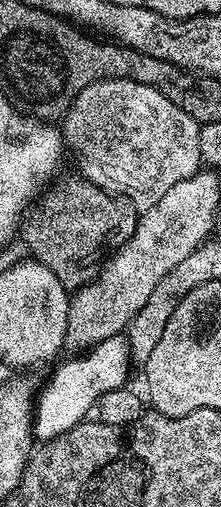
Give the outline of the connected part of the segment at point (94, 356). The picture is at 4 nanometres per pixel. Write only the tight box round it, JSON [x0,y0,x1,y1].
[32,335,130,442]

